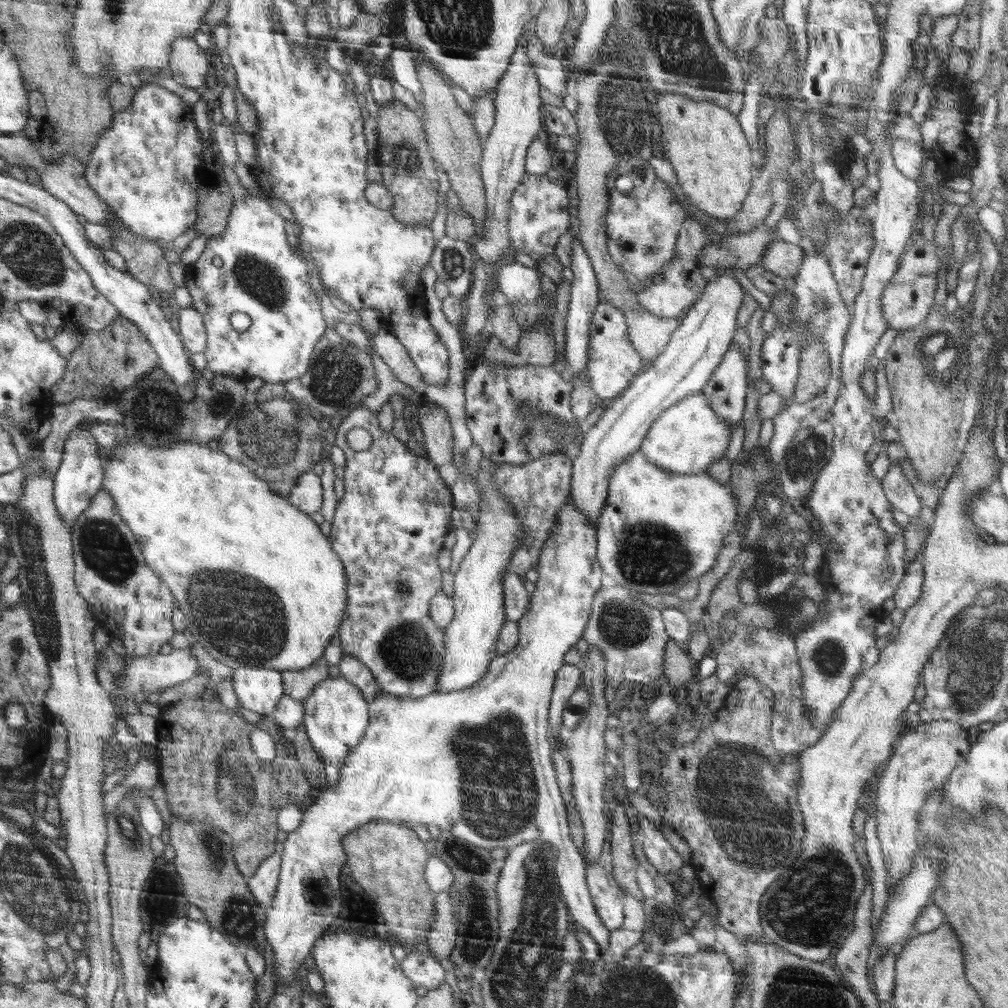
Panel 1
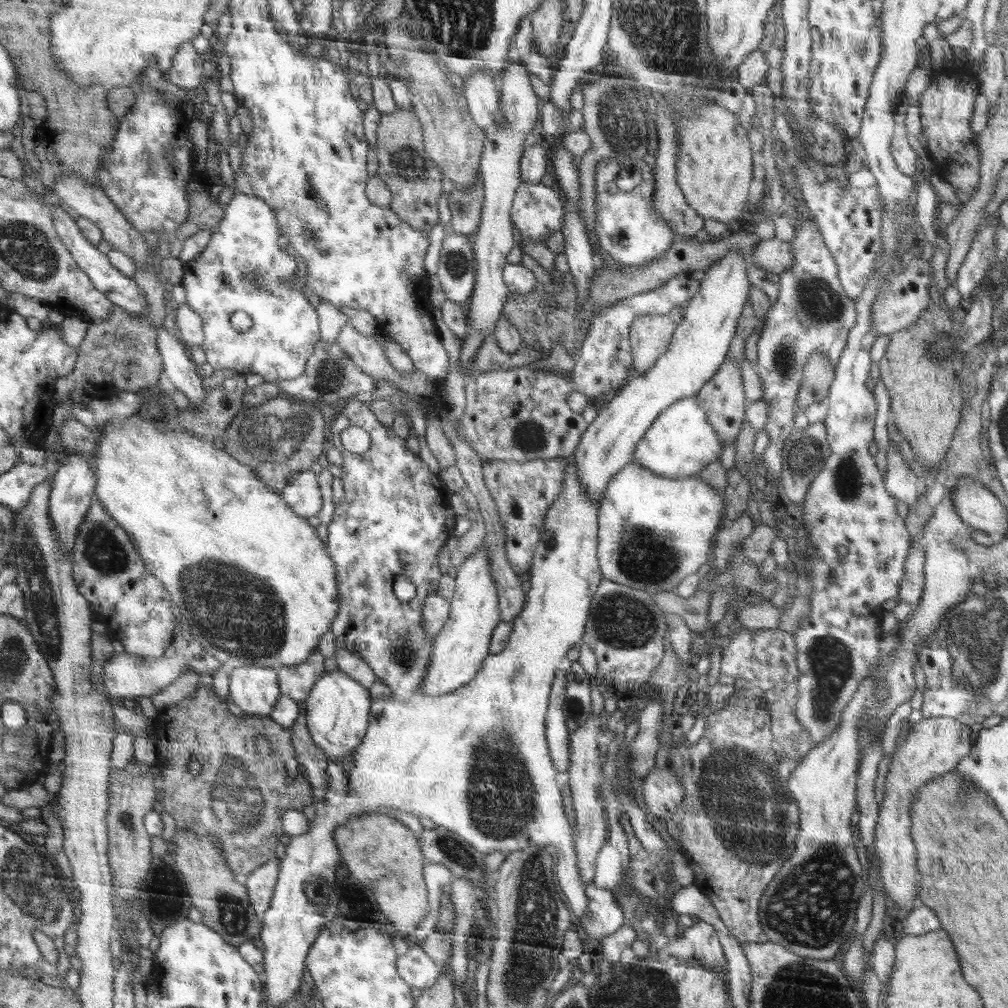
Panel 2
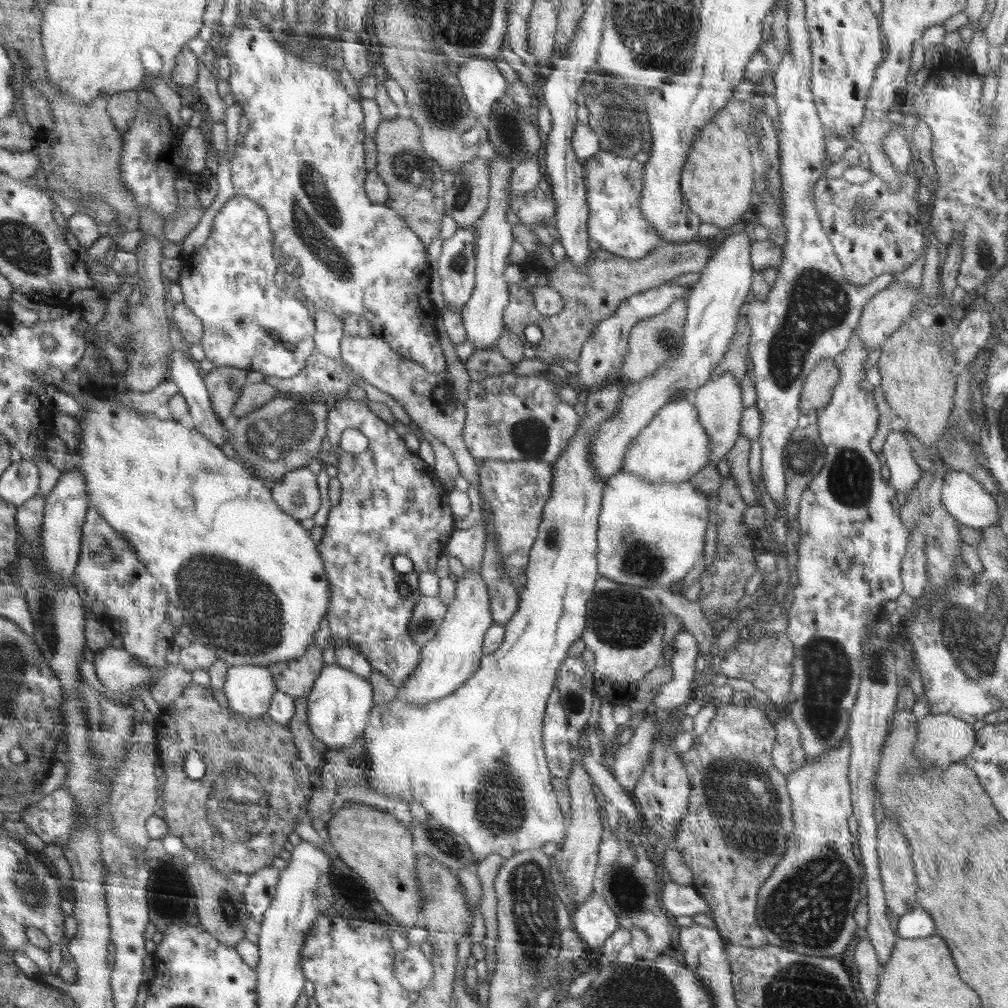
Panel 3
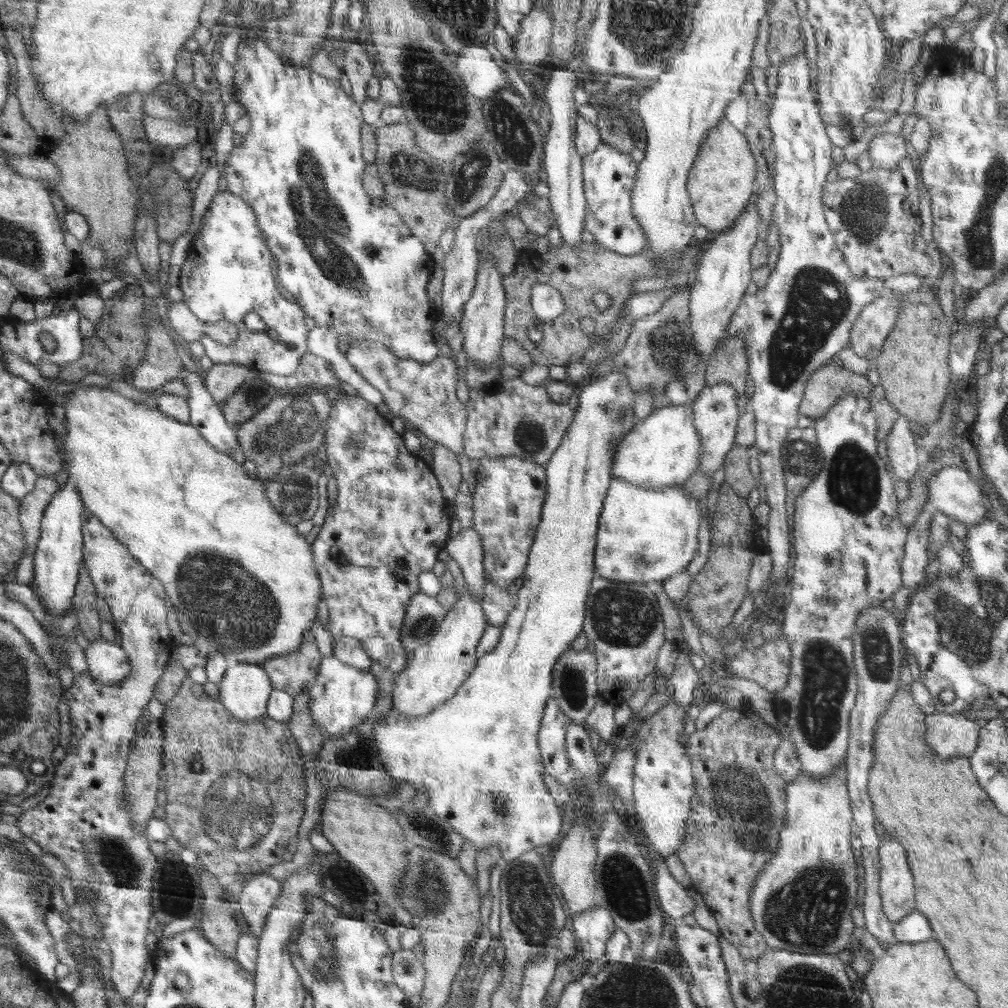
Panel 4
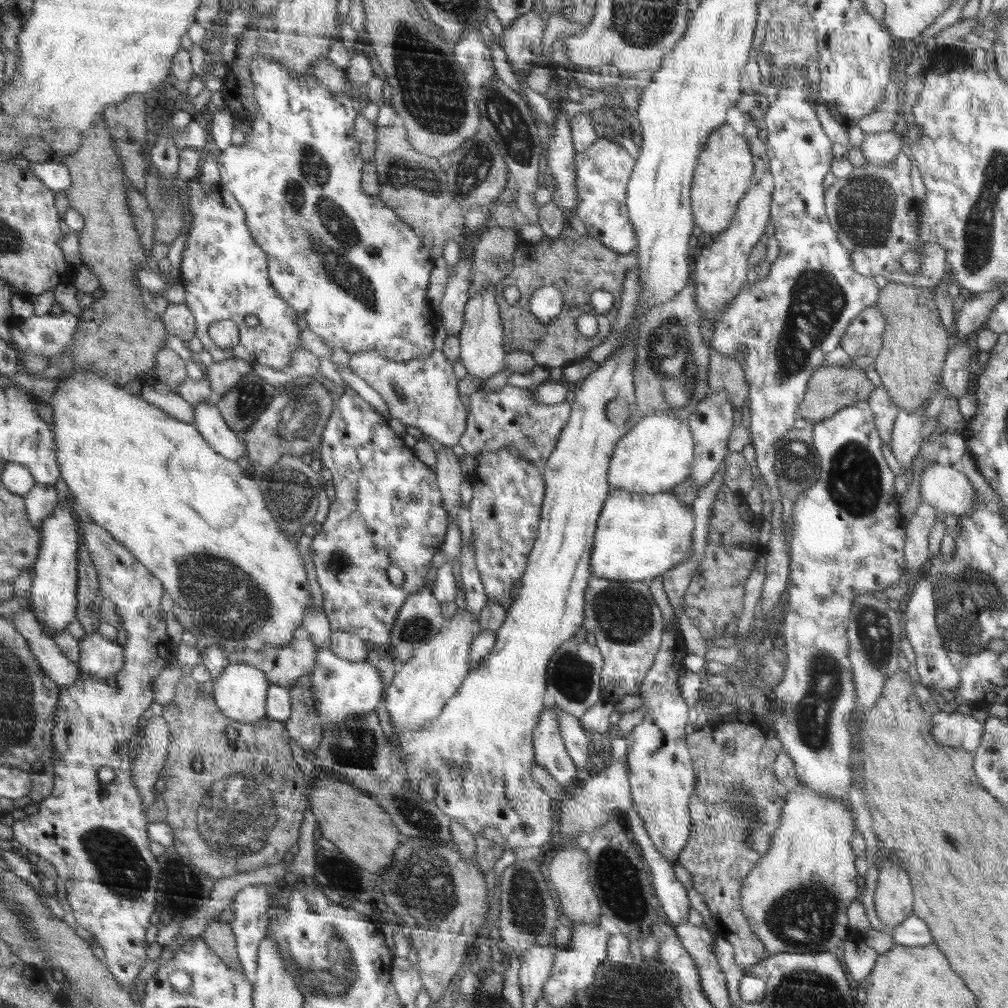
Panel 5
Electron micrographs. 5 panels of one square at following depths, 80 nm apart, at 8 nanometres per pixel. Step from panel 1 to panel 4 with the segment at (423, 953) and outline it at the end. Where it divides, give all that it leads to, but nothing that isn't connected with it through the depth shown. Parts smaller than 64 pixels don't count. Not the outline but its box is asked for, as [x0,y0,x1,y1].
[395,950,426,999]

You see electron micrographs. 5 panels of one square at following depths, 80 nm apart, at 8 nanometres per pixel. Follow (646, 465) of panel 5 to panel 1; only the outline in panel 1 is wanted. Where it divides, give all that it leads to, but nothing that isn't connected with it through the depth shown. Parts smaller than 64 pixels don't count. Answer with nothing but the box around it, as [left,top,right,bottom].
[639,392,732,474]

